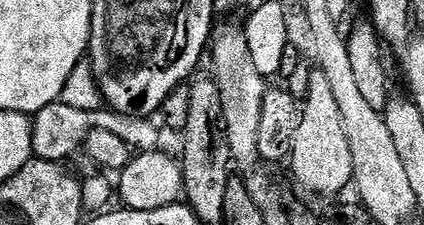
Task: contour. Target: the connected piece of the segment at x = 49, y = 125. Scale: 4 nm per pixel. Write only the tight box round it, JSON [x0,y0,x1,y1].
[32,101,161,164]

